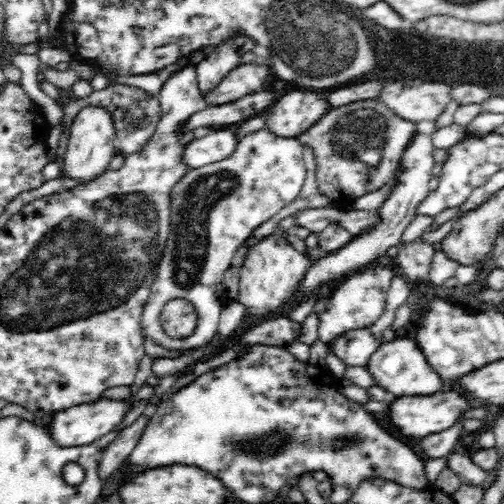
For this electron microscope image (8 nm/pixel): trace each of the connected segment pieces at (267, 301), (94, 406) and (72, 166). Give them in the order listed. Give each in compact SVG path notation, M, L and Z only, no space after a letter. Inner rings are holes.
M275 231L248 247L242 266L239 268L238 301L256 314L268 314L266 310L282 308L288 304L301 286L312 260L305 257L288 240L287 232Z
M102 397L100 400L89 401L88 404L80 404L58 411L53 414L48 424L52 439L64 446L92 444L98 438L102 438L104 434L108 434L124 418L124 414L130 410L129 401L130 397L121 400L110 400L107 397Z
M89 104L78 111L69 125L68 139L68 149L64 158L61 158L61 161L64 161L62 176L78 178L83 180L83 184L87 184L92 179L98 179L104 174L110 158L118 153L116 127L114 127L112 113L100 104Z

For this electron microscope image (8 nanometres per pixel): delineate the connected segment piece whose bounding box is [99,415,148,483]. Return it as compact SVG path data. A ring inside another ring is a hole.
M142 415L136 422L123 429L112 443L109 443L101 451L99 476L102 482L105 483L111 474L114 475L118 468L124 464L124 460L128 460L128 456L142 436L147 422L148 418Z

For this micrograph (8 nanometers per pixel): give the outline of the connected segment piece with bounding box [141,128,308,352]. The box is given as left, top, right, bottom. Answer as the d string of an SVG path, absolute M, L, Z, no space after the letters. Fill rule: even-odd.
M262 128L242 138L232 155L188 170L176 183L176 196L172 196L169 208L170 232L142 311L145 338L174 352L202 346L218 333L223 309L218 296L222 294L222 278L231 267L234 251L248 240L258 224L270 220L300 194L308 174L302 151L303 145L297 138L286 139ZM174 298L188 300L196 309L194 332L185 339L171 339L161 326L163 306Z

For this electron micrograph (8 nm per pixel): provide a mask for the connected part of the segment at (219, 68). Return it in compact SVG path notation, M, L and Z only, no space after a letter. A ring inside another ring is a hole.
M240 35L216 45L214 50L205 55L205 60L196 66L201 96L210 94L218 87L224 77L243 64L242 56L254 52L256 46L252 38Z

